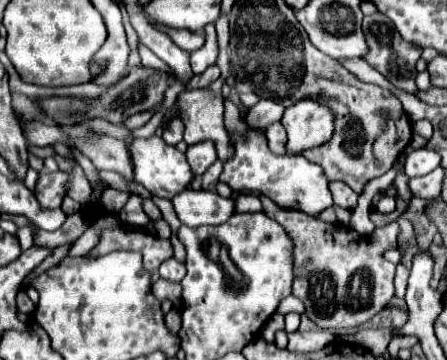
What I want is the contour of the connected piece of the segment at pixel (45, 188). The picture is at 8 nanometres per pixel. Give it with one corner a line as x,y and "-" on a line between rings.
55,172
55,174
41,174
37,182
37,200
45,208
59,208
63,198
67,196
67,184
71,176
69,172

